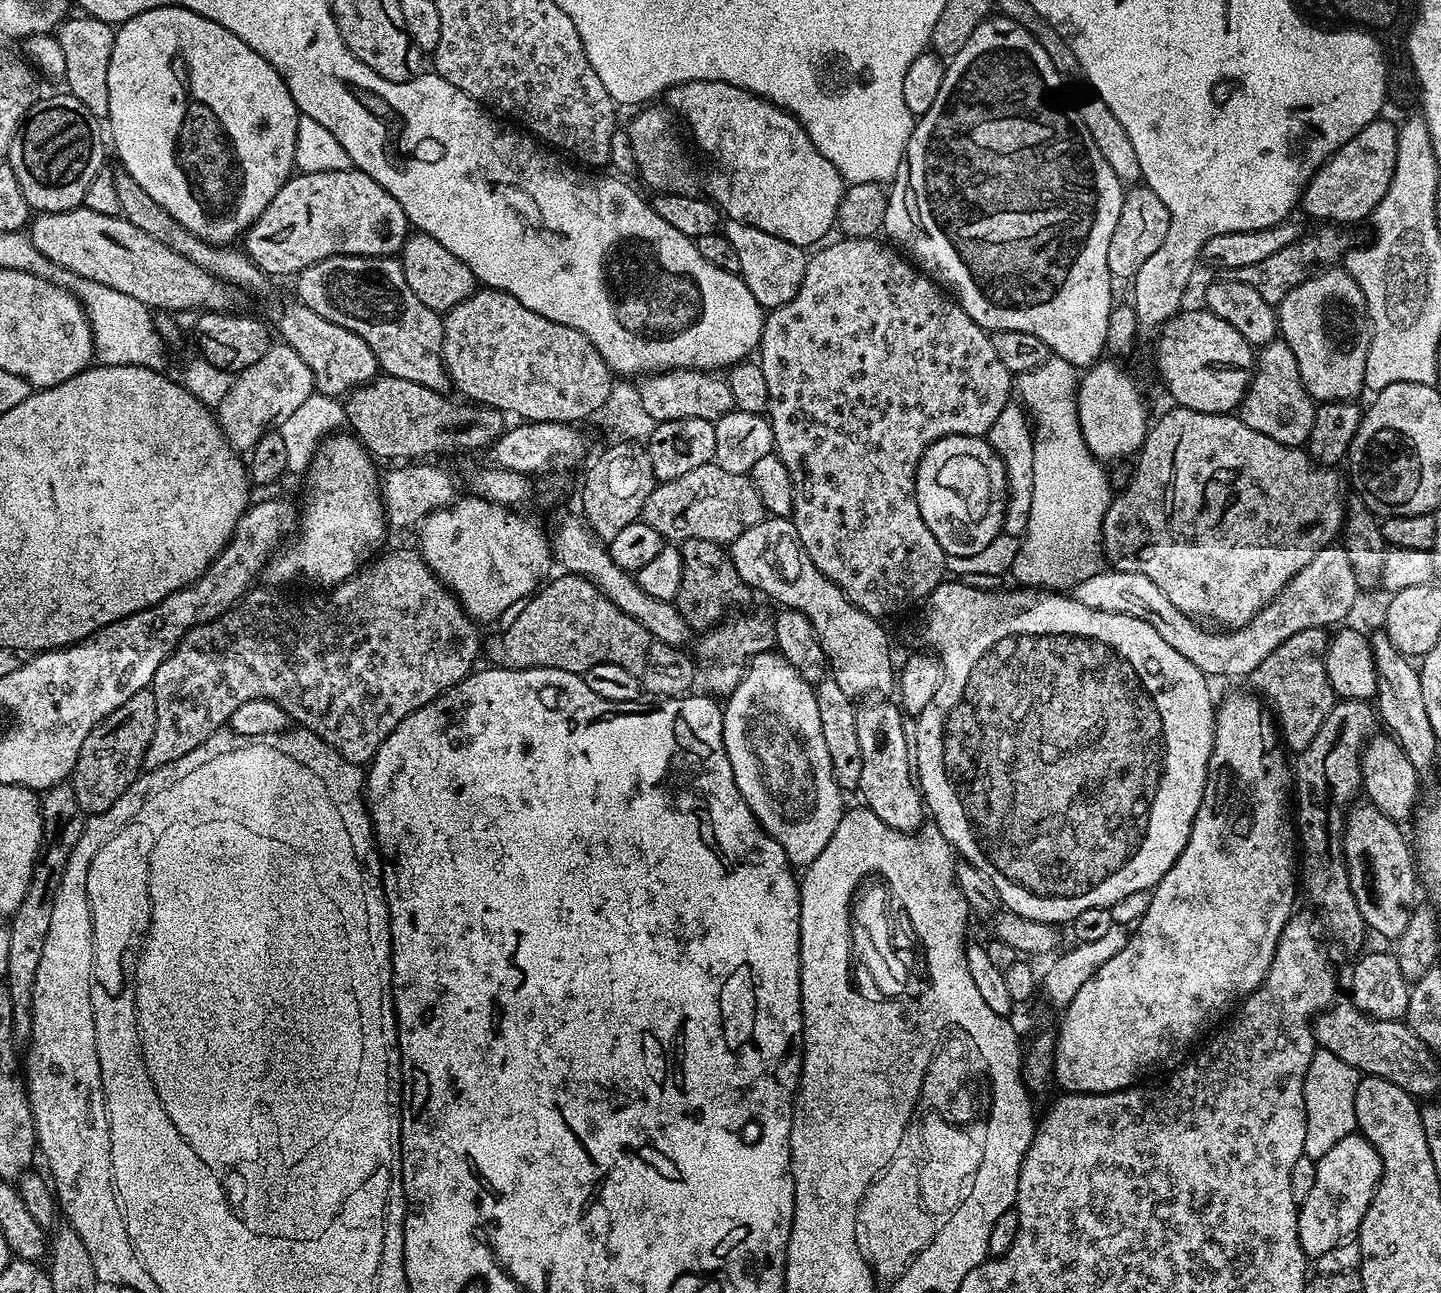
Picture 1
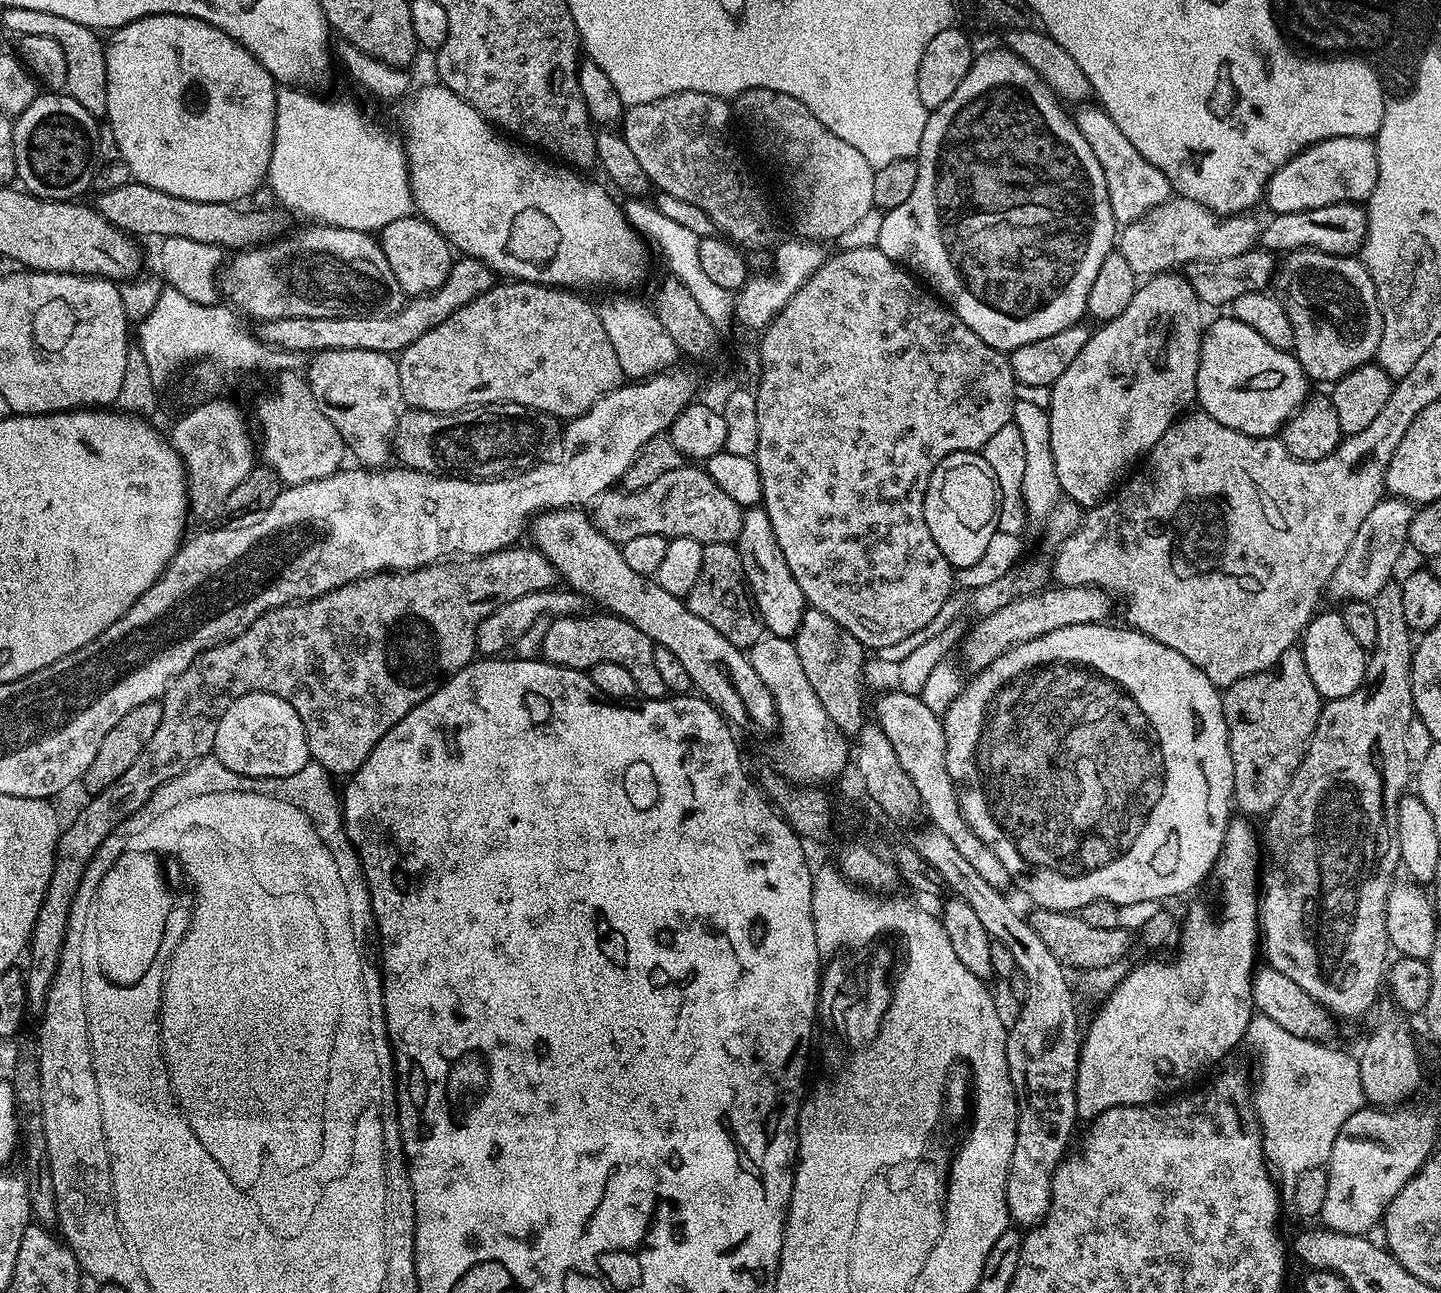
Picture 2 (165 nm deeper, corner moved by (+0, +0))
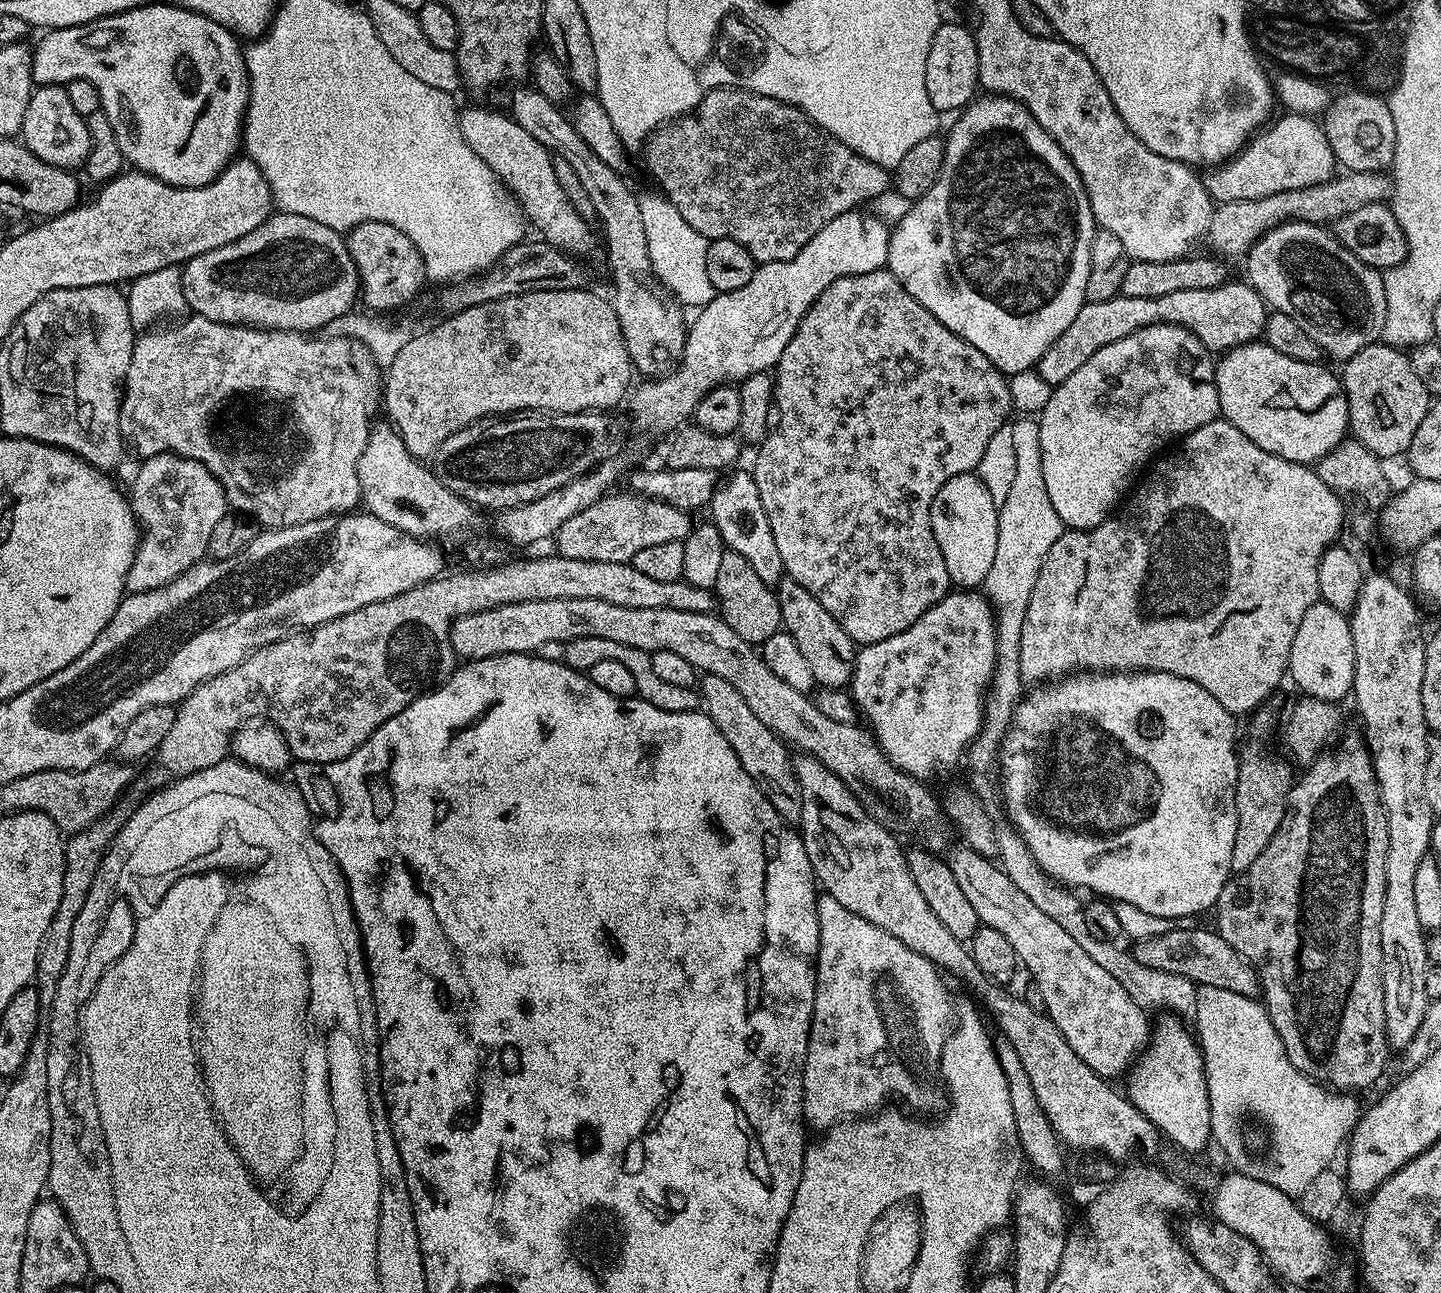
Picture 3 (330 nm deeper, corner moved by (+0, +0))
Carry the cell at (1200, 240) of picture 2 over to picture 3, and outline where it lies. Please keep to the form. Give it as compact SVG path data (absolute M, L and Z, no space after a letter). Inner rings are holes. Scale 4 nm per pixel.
M1345 171L1335 178L1322 182L1318 186L1286 190L1282 194L1267 196L1261 200L1235 200L1229 204L1220 204L1212 213L1210 241L1221 257L1247 253L1254 241L1271 228L1285 224L1288 220L1301 220L1311 224L1331 225L1342 214L1358 210L1358 206L1379 204L1390 196L1390 180L1384 172Z

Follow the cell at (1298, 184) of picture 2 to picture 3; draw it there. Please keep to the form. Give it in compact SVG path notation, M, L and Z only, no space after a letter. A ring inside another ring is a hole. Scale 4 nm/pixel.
M1284 114L1281 120L1275 120L1273 119L1267 126L1261 128L1232 159L1225 160L1219 166L1209 167L1205 171L1208 173L1203 173L1204 189L1213 201L1229 204L1235 200L1261 200L1267 196L1282 194L1286 190L1318 186L1337 175L1338 161L1319 119Z

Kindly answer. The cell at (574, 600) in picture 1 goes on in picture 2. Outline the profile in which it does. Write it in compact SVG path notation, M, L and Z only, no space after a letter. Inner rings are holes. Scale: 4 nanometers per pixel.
M599 614L600 616L562 616L553 619L546 630L546 638L542 638L540 656L550 664L563 668L590 670L598 662L618 662L618 666L626 666L634 677L637 693L645 700L662 700L669 695L666 682L662 682L660 671L654 663L656 645L638 626L620 616Z

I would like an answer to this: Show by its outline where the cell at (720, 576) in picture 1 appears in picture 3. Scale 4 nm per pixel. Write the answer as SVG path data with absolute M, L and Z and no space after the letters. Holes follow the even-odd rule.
M725 550L722 554L722 562L718 569L718 582L714 589L719 615L748 644L753 646L763 645L766 638L770 638L775 632L781 631L780 603L775 591L762 578L758 578L757 572L742 558L742 554Z

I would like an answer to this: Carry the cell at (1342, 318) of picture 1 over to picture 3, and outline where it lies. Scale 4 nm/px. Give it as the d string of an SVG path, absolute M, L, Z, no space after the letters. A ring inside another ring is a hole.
M1288 220L1285 224L1271 228L1269 232L1265 232L1263 236L1254 241L1246 253L1246 259L1248 259L1247 283L1251 284L1253 290L1264 299L1264 303L1268 305L1269 309L1282 314L1290 314L1290 318L1294 318L1294 322L1298 322L1298 326L1302 326L1302 330L1306 330L1306 334L1310 334L1310 338L1314 338L1314 342L1318 342L1321 353L1328 355L1329 352L1337 362L1343 362L1349 360L1354 354L1358 354L1358 350L1377 343L1383 337L1384 323L1386 322L1386 290L1384 289L1383 275L1377 269L1366 266L1361 260L1354 258L1354 254L1350 254L1350 250L1346 250L1346 246L1339 244L1325 225Z

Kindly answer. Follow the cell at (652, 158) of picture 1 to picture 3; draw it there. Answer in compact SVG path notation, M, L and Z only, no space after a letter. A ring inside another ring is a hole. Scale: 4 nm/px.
M744 88L710 90L697 108L693 108L692 111L672 121L671 124L657 128L647 141L643 152L645 158L648 159L649 174L660 183L659 191L675 206L678 214L682 214L682 218L686 218L686 222L694 226L698 234L702 234L708 241L733 240L738 242L738 246L746 246L748 253L756 259L757 265L792 260L794 254L798 254L798 250L802 250L802 246L806 246L806 242L810 242L810 238L814 238L814 234L818 234L818 230L826 226L826 222L838 218L844 212L859 209L867 200L882 195L887 188L888 191L890 188L889 169L862 158L857 152L850 150L850 146L838 142L829 132L822 131L801 108L795 108L792 104L784 104L769 96L747 92Z

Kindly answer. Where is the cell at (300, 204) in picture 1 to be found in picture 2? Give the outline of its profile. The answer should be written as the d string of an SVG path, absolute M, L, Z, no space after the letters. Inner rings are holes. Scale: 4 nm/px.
M130 182L95 197L94 207L115 228L121 228L133 238L190 238L196 242L212 243L223 250L255 248L279 237L285 231L284 220L276 212L243 212L236 204L194 202L190 198L174 198L154 186Z

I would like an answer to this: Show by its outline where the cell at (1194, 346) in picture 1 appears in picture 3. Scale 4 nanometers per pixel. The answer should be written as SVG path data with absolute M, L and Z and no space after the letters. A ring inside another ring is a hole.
M1266 342L1230 349L1216 360L1220 416L1238 426L1262 450L1270 450L1270 454L1290 462L1315 465L1350 432L1341 377L1322 365L1278 354Z

